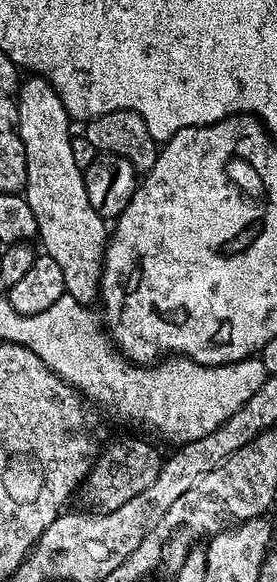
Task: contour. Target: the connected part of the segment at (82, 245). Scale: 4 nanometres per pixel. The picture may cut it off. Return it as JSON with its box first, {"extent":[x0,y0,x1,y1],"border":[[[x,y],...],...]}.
{"extent":[16,75,108,306],"border":[[[30,75],[19,84],[16,100],[18,102],[17,135],[24,143],[24,159],[26,160],[26,187],[24,196],[28,207],[32,207],[32,215],[36,215],[38,228],[37,240],[42,241],[41,252],[60,263],[60,272],[64,274],[66,296],[75,297],[81,305],[93,306],[99,300],[102,287],[102,260],[106,258],[108,225],[88,199],[86,179],[83,166],[78,166],[78,157],[74,154],[74,141],[70,138],[72,118],[60,103],[60,95],[51,87],[45,77]]]}

